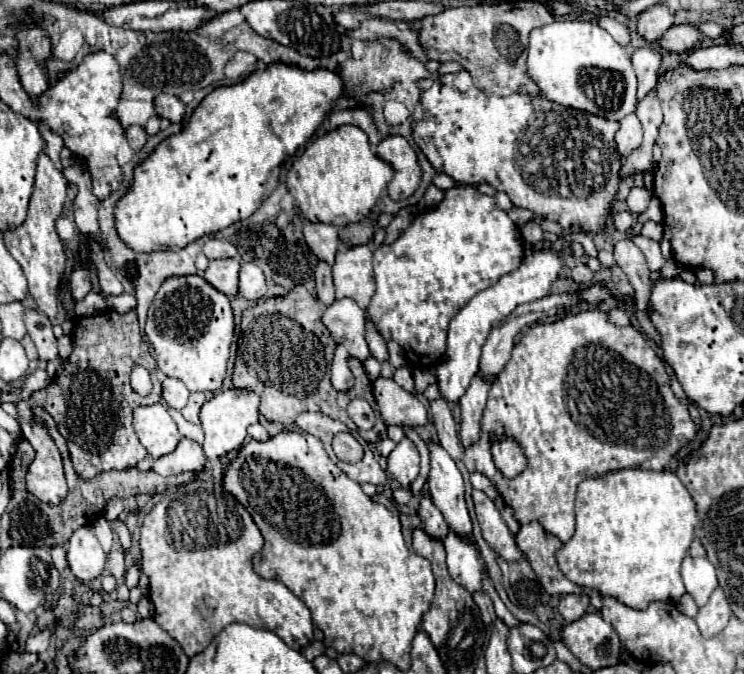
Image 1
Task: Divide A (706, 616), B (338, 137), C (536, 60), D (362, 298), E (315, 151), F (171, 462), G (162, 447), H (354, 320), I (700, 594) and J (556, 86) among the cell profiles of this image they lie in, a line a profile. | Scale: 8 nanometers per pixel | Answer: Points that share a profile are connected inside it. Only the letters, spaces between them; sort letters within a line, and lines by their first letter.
A
B E
C J
D
F
G
H
I

